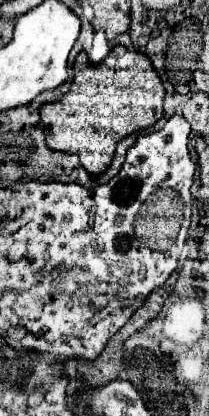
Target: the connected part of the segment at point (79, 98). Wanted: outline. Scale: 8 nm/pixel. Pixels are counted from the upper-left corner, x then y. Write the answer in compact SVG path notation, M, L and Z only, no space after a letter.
M114 46L100 64L92 64L86 52L80 52L76 56L70 90L62 100L42 104L40 124L50 148L78 154L80 164L90 174L100 174L112 162L118 140L156 124L164 112L162 102L162 80L144 54L124 46Z

